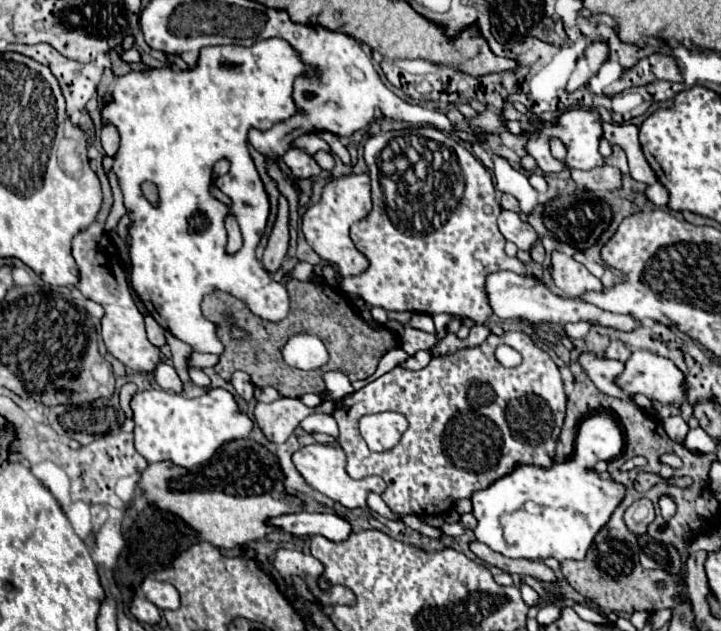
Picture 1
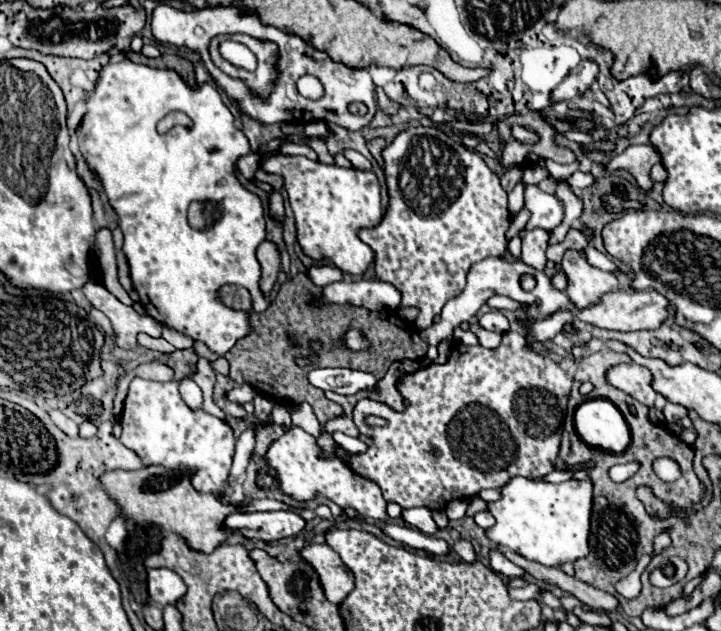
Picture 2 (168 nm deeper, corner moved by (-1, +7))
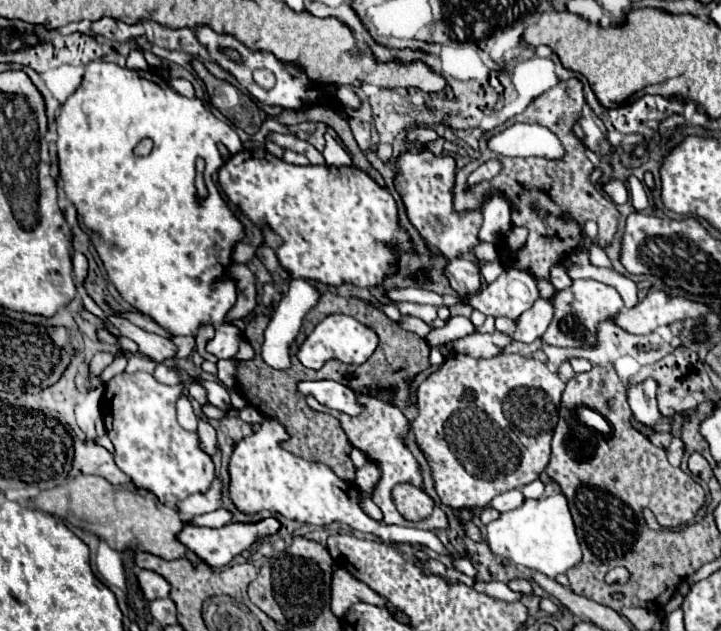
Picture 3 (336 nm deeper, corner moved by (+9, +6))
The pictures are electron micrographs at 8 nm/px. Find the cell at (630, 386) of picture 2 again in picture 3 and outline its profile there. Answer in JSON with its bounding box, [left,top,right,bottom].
[628,379,672,433]

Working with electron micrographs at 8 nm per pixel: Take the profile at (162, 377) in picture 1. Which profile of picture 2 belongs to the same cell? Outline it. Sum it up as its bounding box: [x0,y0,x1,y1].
[180,378,202,408]

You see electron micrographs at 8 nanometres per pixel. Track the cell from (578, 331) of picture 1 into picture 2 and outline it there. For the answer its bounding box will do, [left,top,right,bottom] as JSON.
[528,312,574,340]

